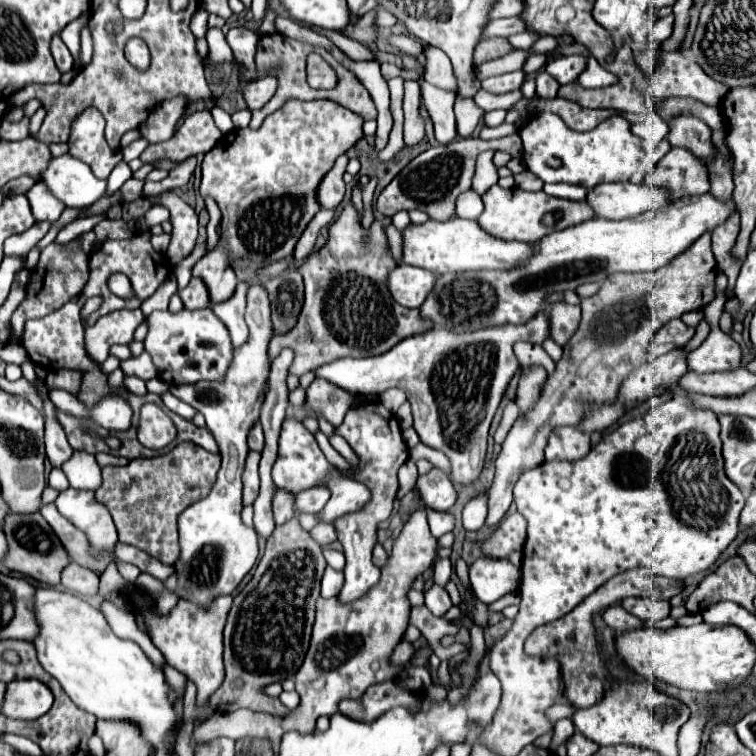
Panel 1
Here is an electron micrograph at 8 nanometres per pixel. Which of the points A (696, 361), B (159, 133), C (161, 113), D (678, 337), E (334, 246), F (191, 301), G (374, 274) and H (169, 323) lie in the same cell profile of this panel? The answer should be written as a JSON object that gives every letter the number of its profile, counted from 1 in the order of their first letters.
{"A":1,"B":2,"C":2,"D":3,"E":4,"F":5,"G":4,"H":6}

